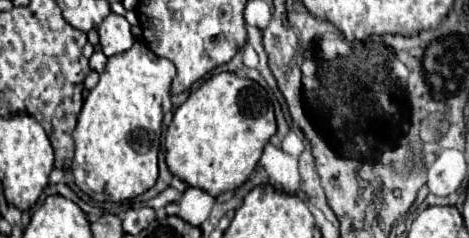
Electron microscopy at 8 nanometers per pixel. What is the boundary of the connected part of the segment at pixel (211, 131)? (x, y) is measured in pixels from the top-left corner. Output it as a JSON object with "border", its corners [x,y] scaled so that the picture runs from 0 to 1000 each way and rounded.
{"border":[[[471,303],[471,311],[450,319],[429,370],[420,370],[399,412],[399,429],[390,429],[373,462],[369,513],[352,571],[352,622],[356,622],[352,672],[356,672],[356,697],[369,739],[386,748],[403,782],[429,790],[429,798],[446,807],[450,824],[463,824],[480,798],[501,798],[505,782],[514,782],[527,756],[527,739],[548,697],[565,605],[574,597],[574,580],[586,555],[591,555],[591,529],[586,529],[582,437],[574,420],[565,370],[557,370],[544,336],[510,328],[497,303]]]}

